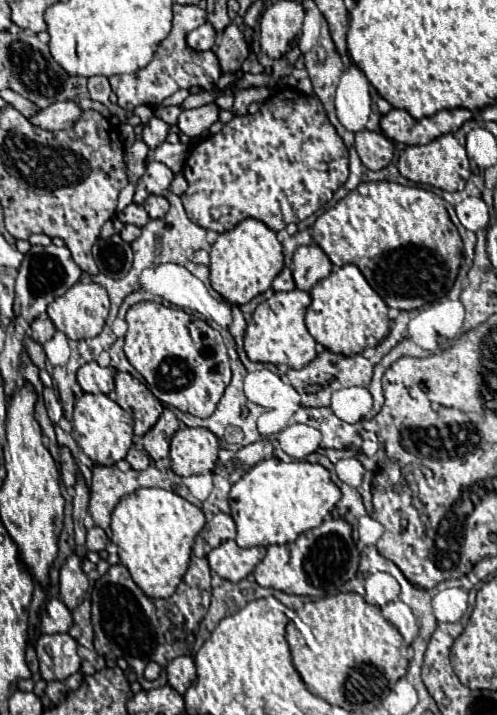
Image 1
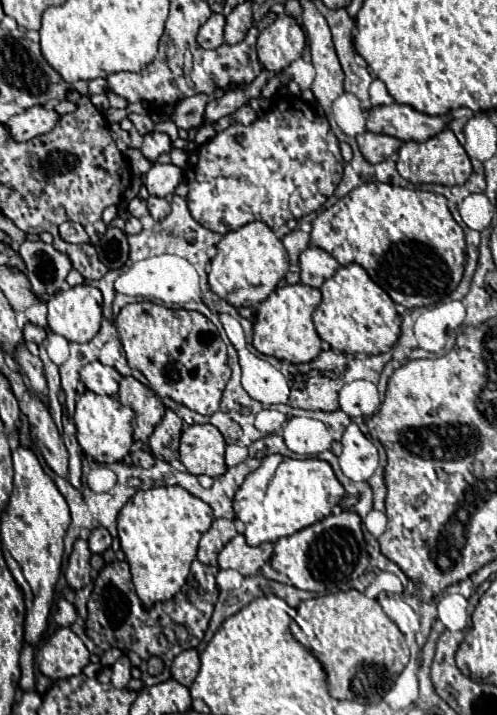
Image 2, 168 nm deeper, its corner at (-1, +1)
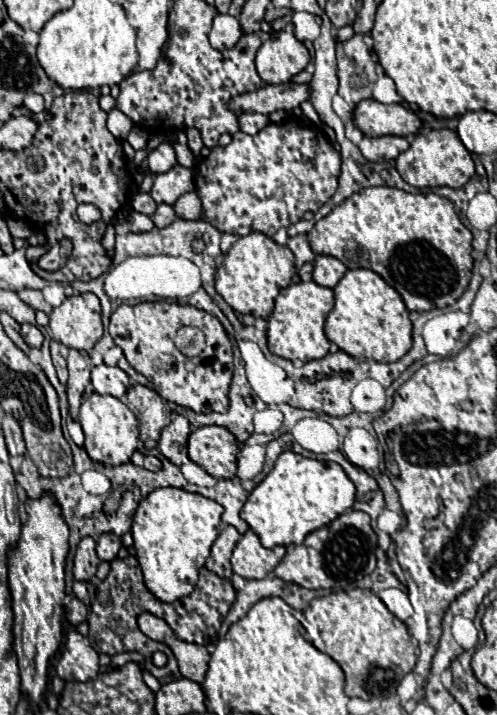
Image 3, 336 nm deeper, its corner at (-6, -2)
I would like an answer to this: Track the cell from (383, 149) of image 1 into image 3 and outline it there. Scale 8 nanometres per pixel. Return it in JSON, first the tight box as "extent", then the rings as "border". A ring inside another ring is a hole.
{"extent":[358,136,408,164],"border":[[[364,136],[358,148],[364,154],[364,158],[368,158],[370,162],[382,164],[382,162],[398,158],[400,152],[408,150],[408,140],[400,136],[378,136],[378,138]]]}

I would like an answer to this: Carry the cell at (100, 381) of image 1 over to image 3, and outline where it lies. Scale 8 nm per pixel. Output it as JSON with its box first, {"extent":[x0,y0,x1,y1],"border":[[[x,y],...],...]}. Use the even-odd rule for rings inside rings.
{"extent":[92,364,130,398],"border":[[[100,364],[92,368],[92,386],[98,394],[110,394],[114,398],[124,398],[130,388],[130,378],[118,366]]]}

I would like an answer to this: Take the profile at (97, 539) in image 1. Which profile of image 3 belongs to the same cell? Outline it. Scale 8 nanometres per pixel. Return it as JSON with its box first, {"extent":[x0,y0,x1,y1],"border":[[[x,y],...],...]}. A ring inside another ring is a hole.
{"extent":[96,534,120,562],"border":[[[102,534],[98,538],[98,544],[96,544],[96,552],[100,556],[100,560],[106,560],[106,562],[112,562],[120,550],[120,538],[118,536],[112,536],[112,534]]]}

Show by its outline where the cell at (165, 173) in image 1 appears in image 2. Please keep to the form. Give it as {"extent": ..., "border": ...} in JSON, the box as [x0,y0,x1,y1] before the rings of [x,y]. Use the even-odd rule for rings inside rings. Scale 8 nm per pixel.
{"extent":[143,163,183,197],"border":[[[153,163],[143,179],[149,195],[155,195],[155,197],[165,197],[173,193],[181,181],[183,181],[183,171],[173,163],[167,163],[167,165]]]}

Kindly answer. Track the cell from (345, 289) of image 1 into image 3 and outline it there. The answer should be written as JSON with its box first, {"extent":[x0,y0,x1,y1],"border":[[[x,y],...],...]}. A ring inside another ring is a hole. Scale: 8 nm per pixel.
{"extent":[324,268,412,362],"border":[[[368,268],[348,270],[334,288],[334,308],[324,326],[326,338],[354,358],[396,362],[412,346],[412,322],[400,294]]]}

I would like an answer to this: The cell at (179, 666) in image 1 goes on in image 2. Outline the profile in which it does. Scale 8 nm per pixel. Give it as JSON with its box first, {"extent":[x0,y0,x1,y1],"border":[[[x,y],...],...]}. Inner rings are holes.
{"extent":[171,649,199,687],"border":[[[187,649],[183,653],[179,653],[171,665],[171,675],[173,679],[177,679],[181,685],[189,687],[193,683],[193,679],[199,673],[199,653],[195,649]]]}

